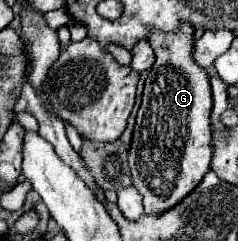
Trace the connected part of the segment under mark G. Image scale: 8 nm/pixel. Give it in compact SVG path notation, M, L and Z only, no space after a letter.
M182 25L178 33L154 31L150 35L156 63L146 77L128 153L132 183L144 197L146 213L158 213L182 201L210 167L212 93L208 73L192 59L192 33L192 25Z

